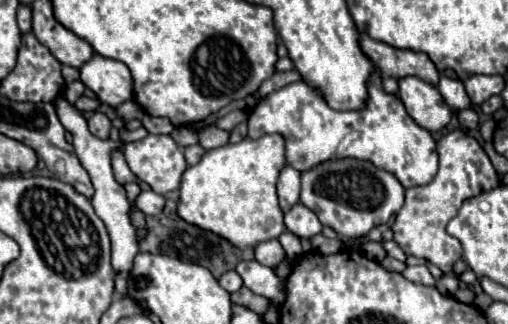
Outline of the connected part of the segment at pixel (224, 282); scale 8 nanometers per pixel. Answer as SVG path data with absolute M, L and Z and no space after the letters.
M236 271L224 273L224 275L218 279L218 283L220 283L228 293L234 293L234 291L238 291L238 289L242 287L242 279L240 279L240 275L238 275Z

